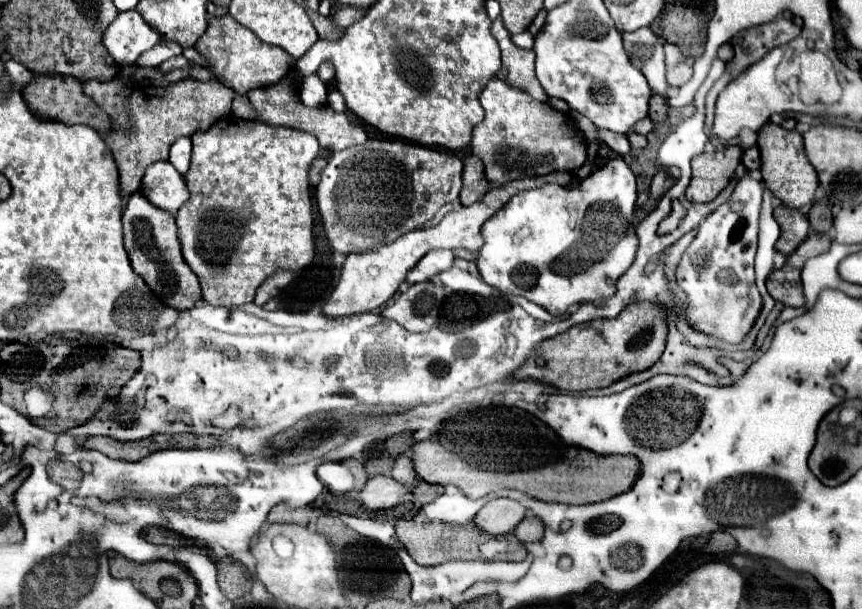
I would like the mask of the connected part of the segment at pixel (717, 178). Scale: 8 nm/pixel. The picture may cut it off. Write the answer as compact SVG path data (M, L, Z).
M726 147L714 153L700 153L692 159L692 181L686 197L692 203L712 201L732 179L742 159L742 147Z

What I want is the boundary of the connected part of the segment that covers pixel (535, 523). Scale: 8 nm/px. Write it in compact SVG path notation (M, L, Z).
M530 515L526 519L522 519L522 523L518 523L514 535L522 541L522 543L530 543L530 541L540 541L544 535L544 523L542 519Z

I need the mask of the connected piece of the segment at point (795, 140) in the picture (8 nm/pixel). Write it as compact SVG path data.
M766 123L758 131L758 149L760 149L760 159L762 159L760 171L768 189L788 207L796 207L796 209L808 207L814 201L818 175L806 157L802 135L796 129L788 131L776 123Z

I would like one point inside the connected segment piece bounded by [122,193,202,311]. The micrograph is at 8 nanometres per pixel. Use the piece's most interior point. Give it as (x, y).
(150, 239)

